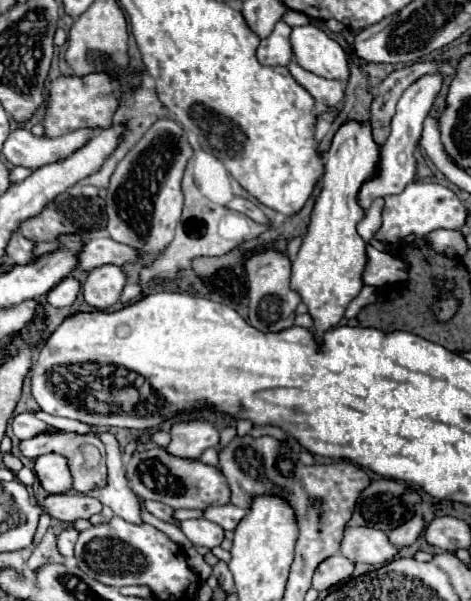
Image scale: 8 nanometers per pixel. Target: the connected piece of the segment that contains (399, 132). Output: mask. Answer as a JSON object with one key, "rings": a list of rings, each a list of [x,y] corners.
{"rings":[[[439,72],[435,74],[425,74],[419,80],[415,80],[399,98],[397,102],[397,112],[391,118],[391,132],[387,142],[381,148],[381,160],[379,160],[379,178],[369,180],[363,184],[359,192],[359,204],[367,210],[375,198],[383,198],[389,194],[401,194],[401,190],[415,180],[417,176],[417,158],[415,158],[415,148],[417,142],[421,140],[421,130],[423,130],[423,120],[429,114],[439,90],[443,84],[443,76]]]}

